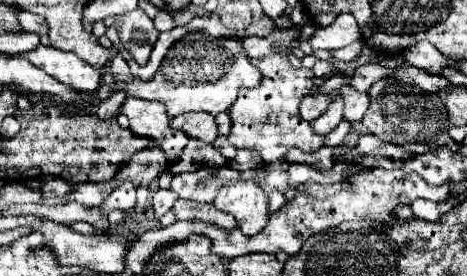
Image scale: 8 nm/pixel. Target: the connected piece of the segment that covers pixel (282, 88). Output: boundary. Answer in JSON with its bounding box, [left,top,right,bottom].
[230,29,324,193]

